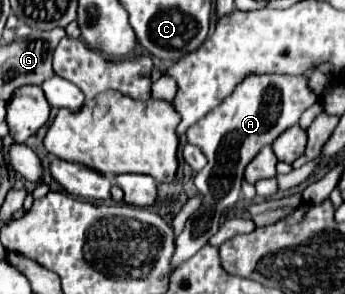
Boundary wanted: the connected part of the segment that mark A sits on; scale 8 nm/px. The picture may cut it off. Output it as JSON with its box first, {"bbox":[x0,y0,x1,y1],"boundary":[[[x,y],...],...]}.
{"bbox":[171,74,321,268],"boundary":[[[305,74],[247,76],[217,108],[213,108],[213,112],[205,114],[197,124],[193,124],[193,128],[187,130],[187,140],[199,146],[207,156],[207,166],[195,176],[195,186],[203,196],[203,212],[193,212],[185,224],[185,230],[177,236],[171,268],[191,258],[219,230],[223,210],[235,206],[239,200],[243,172],[253,156],[257,156],[263,146],[273,144],[275,138],[287,128],[297,124],[299,116],[319,100],[321,96],[315,96],[315,92],[309,88],[309,78]]]}

